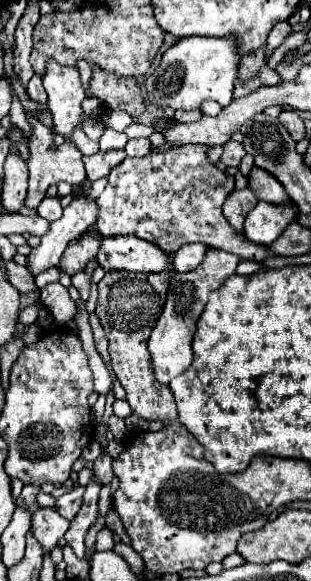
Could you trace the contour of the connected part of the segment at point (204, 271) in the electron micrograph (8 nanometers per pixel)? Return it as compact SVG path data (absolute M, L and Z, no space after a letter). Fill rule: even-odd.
M209 247L205 259L201 265L189 273L175 273L171 277L169 293L165 307L153 327L151 339L149 339L149 351L153 355L153 367L155 367L155 379L161 385L169 385L169 381L177 375L181 375L193 361L193 351L191 351L191 341L193 333L197 327L197 321L207 305L207 297L213 289L219 289L227 277L231 277L239 265L241 257L231 255L227 251Z

